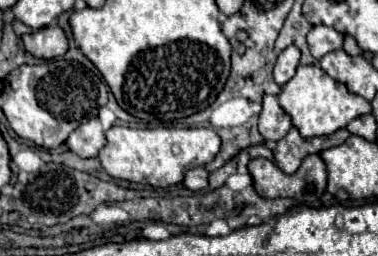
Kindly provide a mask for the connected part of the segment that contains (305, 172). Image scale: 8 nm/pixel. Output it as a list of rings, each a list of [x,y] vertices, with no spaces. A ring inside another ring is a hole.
[[[309,155],[293,175],[283,173],[269,159],[253,159],[249,173],[255,191],[263,197],[291,197],[311,205],[327,189],[327,167],[321,155]]]

